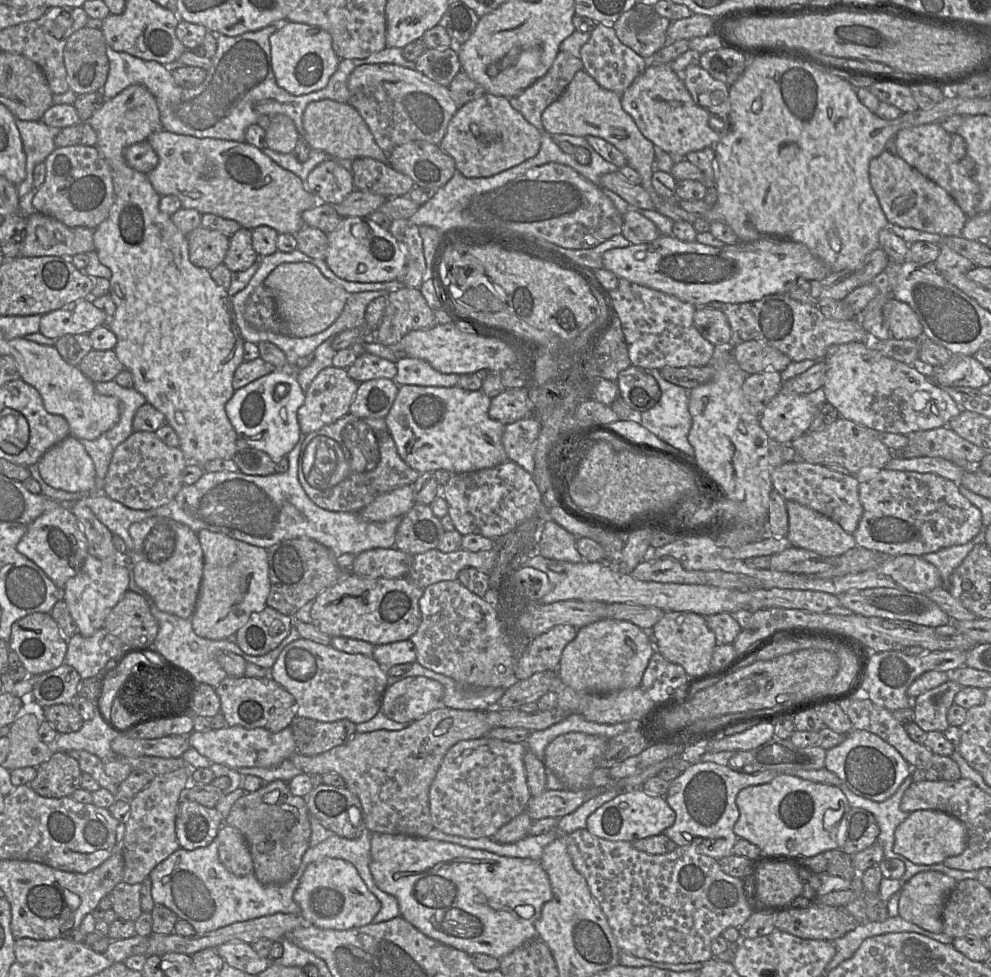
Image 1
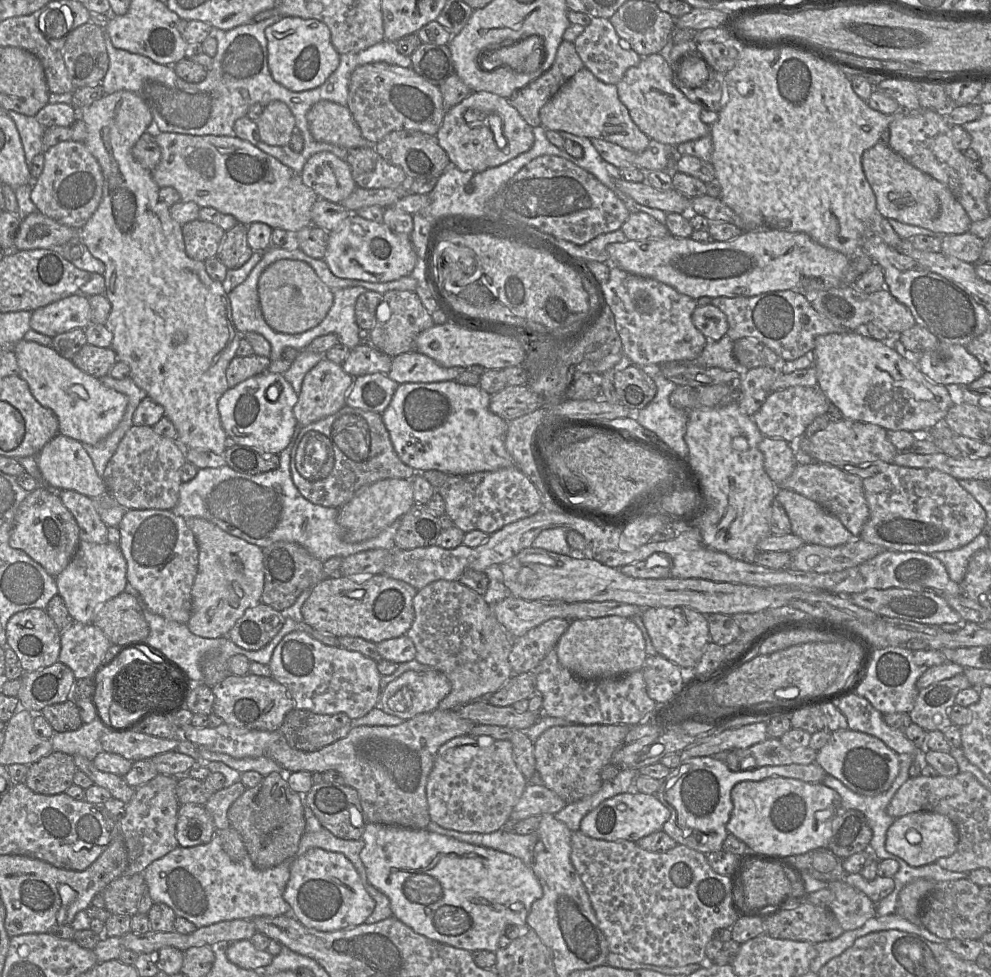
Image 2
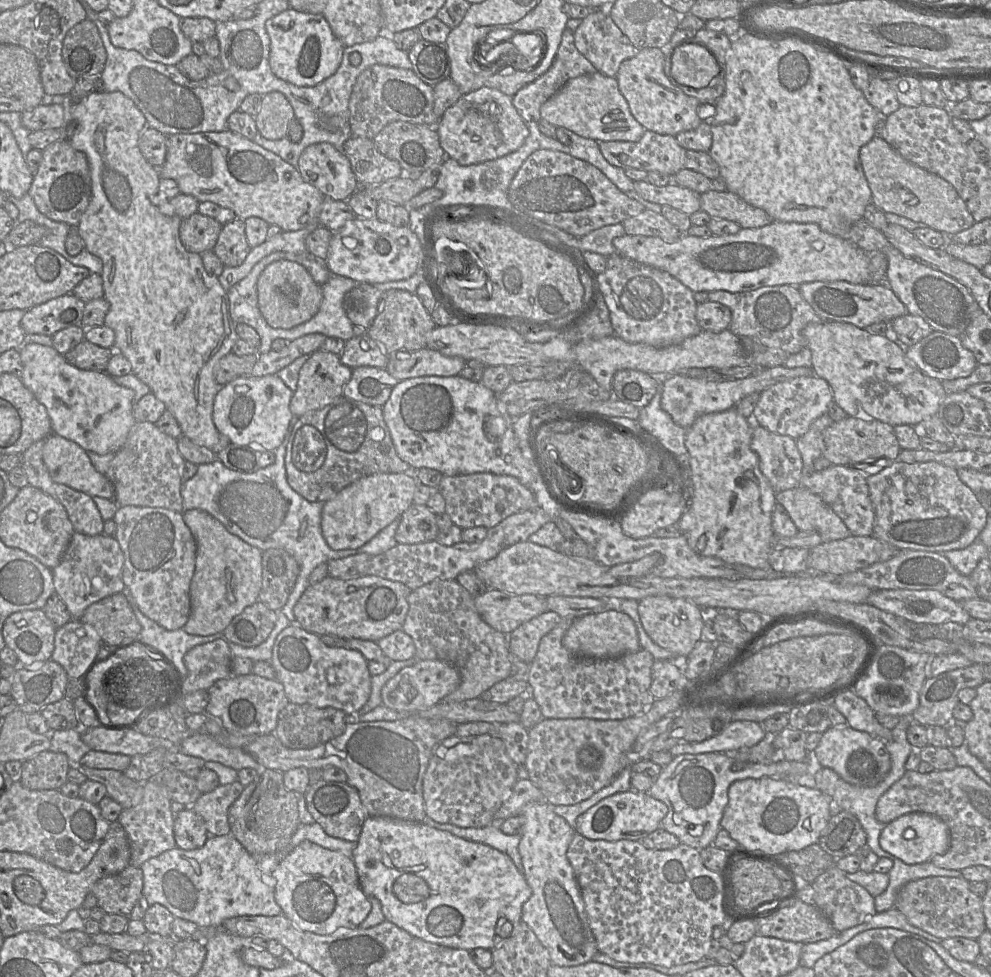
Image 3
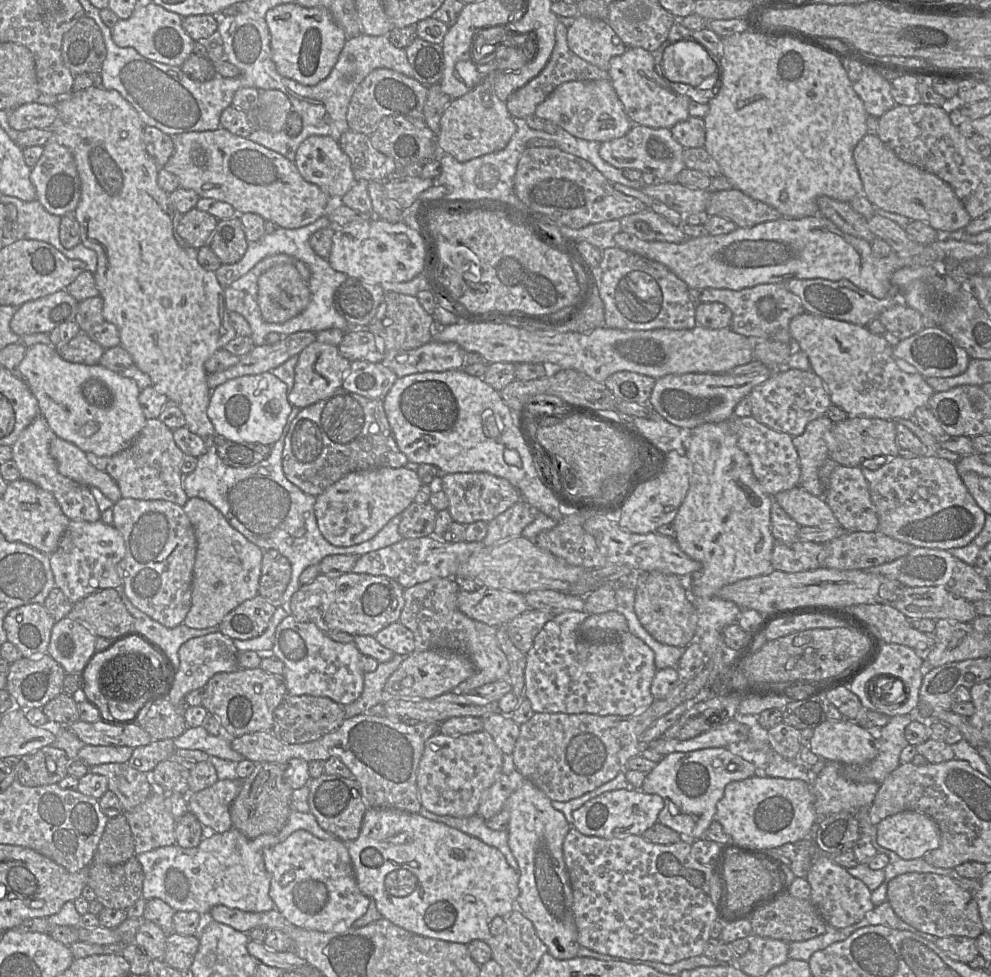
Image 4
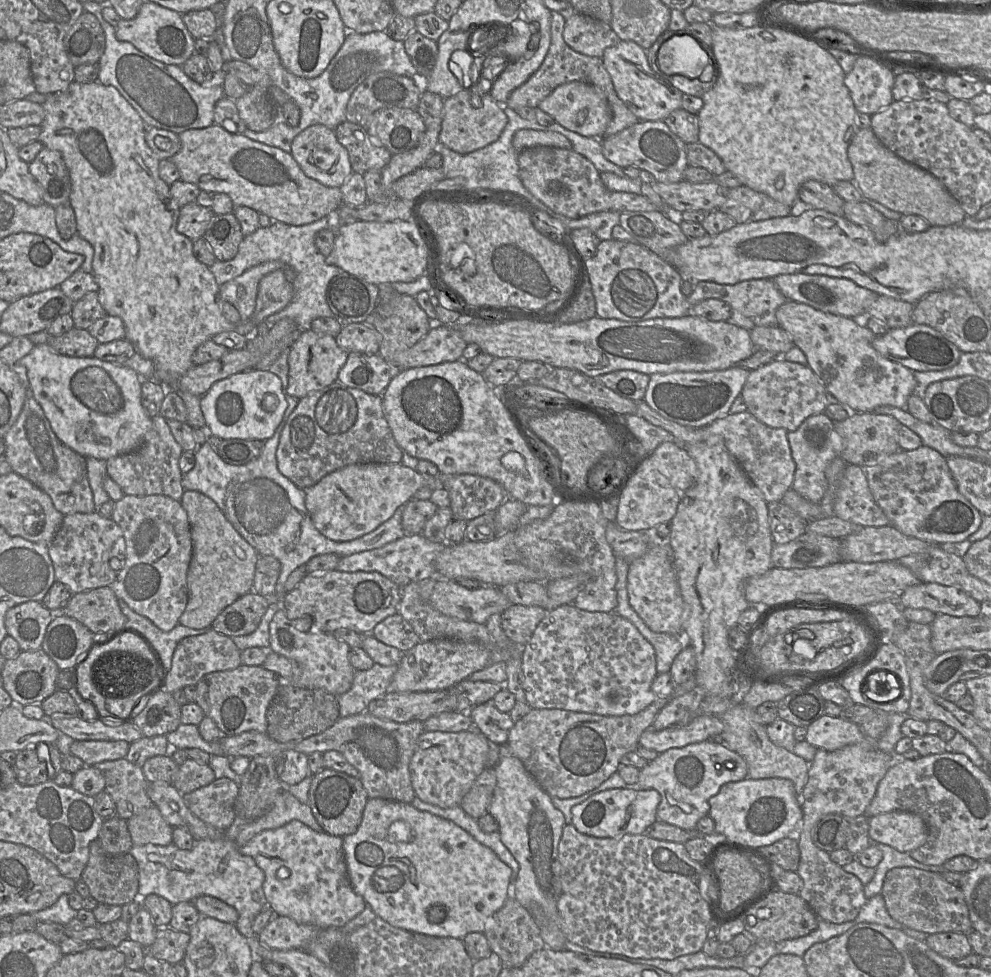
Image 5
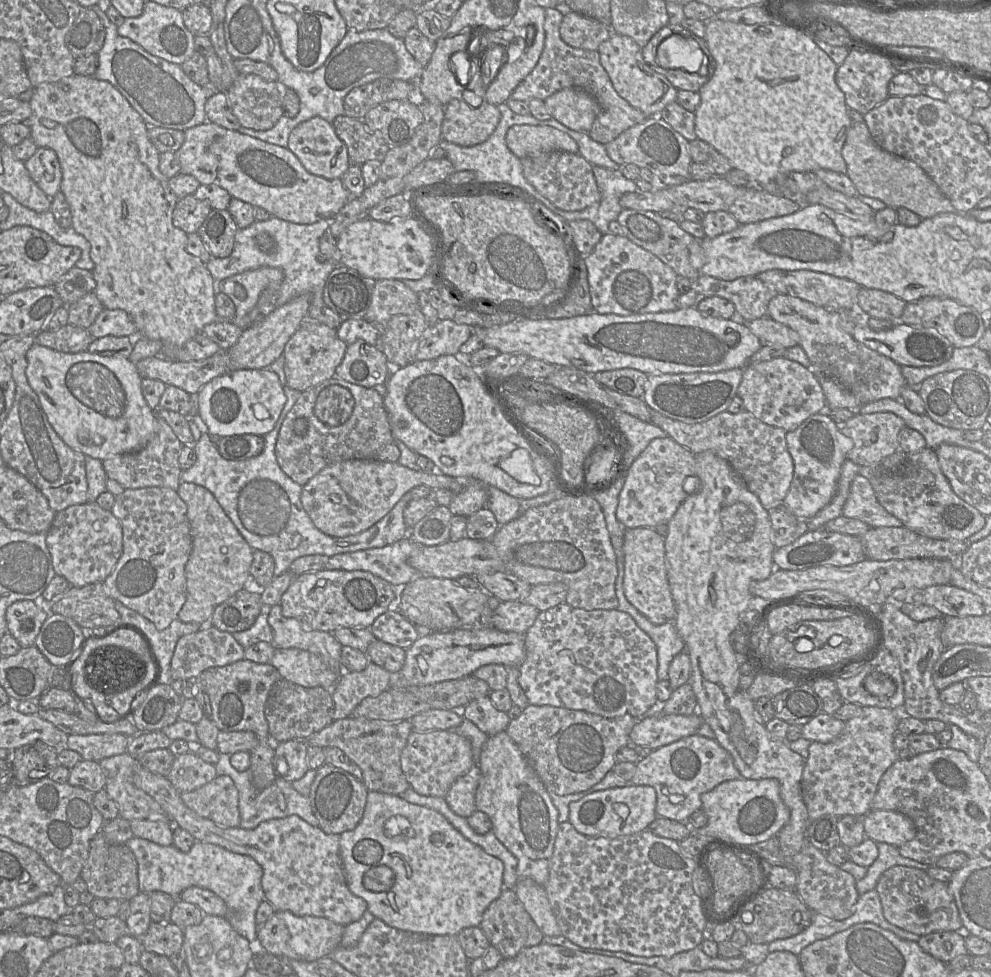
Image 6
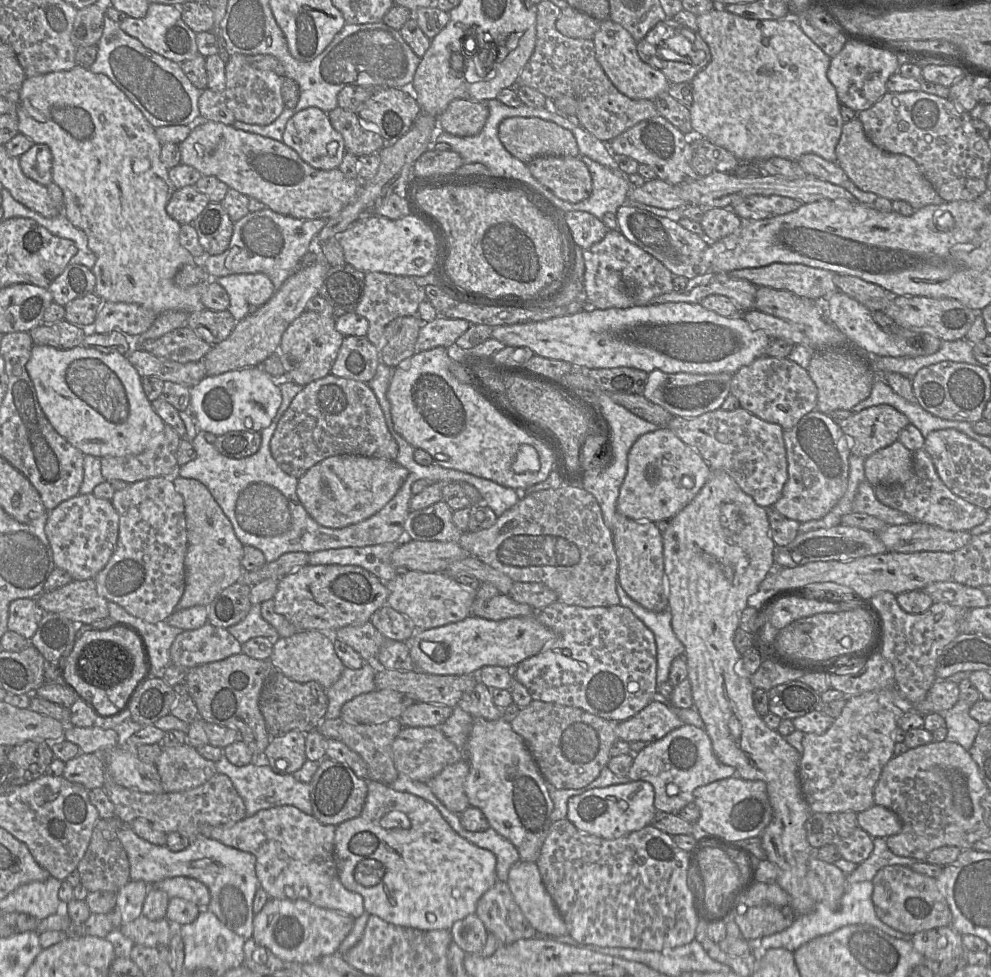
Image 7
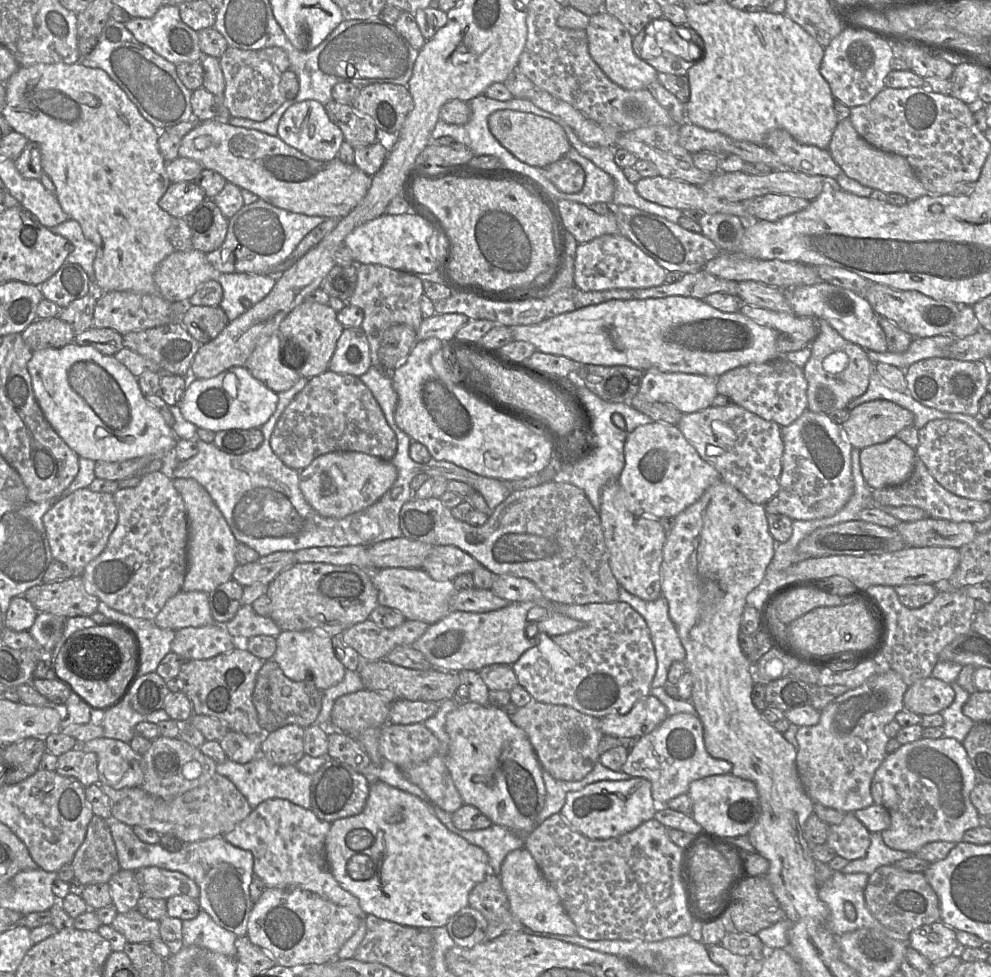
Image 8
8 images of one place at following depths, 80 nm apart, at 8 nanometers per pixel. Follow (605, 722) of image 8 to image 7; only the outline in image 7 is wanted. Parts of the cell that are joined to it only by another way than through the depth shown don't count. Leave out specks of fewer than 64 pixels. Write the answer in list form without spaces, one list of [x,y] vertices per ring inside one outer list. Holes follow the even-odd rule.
[[[657,700],[651,701],[630,719],[618,722],[618,740],[627,742],[655,742],[685,723],[669,707]]]

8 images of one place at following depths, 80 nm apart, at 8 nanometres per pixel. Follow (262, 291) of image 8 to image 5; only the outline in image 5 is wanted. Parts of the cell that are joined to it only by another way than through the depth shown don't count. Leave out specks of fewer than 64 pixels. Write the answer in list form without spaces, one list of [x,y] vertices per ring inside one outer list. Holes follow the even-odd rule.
[[[272,260],[251,267],[219,287],[223,301],[229,302],[238,310],[242,322],[248,322],[255,310],[260,280],[275,270],[282,270],[286,279],[290,283],[294,282],[295,270],[284,262]]]

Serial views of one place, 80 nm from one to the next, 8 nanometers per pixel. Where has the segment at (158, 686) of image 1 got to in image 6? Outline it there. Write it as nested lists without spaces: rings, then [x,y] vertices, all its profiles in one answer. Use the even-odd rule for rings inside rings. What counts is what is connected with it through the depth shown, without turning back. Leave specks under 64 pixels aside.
[[[121,629],[105,637],[87,636],[78,657],[68,667],[73,692],[104,722],[130,717],[131,705],[137,695],[144,695],[158,680],[156,659],[146,642],[134,631]]]

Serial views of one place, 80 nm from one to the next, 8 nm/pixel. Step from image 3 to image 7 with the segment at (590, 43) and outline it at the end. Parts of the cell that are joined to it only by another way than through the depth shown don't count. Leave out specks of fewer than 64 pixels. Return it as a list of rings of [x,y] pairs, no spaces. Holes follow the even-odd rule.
[[[571,6],[562,10],[556,21],[557,30],[566,37],[593,40],[599,30],[599,21]]]

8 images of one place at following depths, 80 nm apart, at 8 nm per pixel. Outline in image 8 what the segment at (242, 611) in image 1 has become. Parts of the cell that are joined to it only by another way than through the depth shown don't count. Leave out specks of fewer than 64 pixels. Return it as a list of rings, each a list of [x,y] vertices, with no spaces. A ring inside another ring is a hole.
[[[174,478],[173,485],[182,496],[187,512],[187,572],[182,590],[210,593],[232,579],[233,571],[238,565],[235,558],[238,541],[221,511],[200,483],[192,478]]]

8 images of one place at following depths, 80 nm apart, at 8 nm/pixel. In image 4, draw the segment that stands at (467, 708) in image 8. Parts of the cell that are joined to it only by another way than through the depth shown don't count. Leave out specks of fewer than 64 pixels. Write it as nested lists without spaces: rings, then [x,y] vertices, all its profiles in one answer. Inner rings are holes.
[[[514,770],[511,774],[509,774],[509,779],[514,781],[514,791],[508,797],[504,804],[504,810],[507,811],[509,815],[509,828],[508,828],[508,844],[516,858],[518,865],[520,867],[519,874],[519,896],[517,898],[517,908],[533,923],[534,928],[538,937],[541,941],[547,946],[548,952],[556,959],[559,960],[567,960],[574,958],[578,955],[578,950],[580,948],[580,944],[578,942],[578,931],[575,924],[574,919],[574,911],[573,911],[573,890],[570,883],[569,873],[565,864],[564,855],[563,855],[563,843],[566,835],[568,834],[570,828],[572,827],[566,820],[564,814],[558,810],[556,810],[552,806],[552,800],[539,788],[537,788],[531,781],[526,779],[519,771]]]

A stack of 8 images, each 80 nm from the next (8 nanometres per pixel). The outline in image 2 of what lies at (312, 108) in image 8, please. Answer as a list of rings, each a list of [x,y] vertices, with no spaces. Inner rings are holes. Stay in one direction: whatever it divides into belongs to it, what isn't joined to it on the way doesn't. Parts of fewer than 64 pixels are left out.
[[[328,151],[313,154],[305,163],[301,177],[319,199],[341,203],[357,187],[350,165]]]

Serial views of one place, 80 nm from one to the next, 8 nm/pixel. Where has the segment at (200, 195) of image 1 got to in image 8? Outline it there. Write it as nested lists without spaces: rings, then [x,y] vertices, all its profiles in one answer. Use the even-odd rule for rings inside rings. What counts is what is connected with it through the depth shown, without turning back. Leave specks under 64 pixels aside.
[[[215,120],[199,122],[201,123],[182,137],[179,156],[195,160],[203,168],[218,172],[227,182],[253,192],[276,207],[311,216],[342,218],[354,209],[368,192],[371,176],[355,164],[344,163],[338,156],[329,161],[319,161],[286,144],[278,136]]]

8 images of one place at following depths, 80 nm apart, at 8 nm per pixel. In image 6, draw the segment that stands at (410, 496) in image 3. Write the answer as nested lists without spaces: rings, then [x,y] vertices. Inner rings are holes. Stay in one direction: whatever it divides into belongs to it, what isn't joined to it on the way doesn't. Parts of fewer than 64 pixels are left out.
[[[353,459],[332,464],[311,478],[302,486],[301,502],[318,529],[333,537],[347,537],[377,523],[416,486],[425,485],[431,489],[449,489],[459,493],[470,482],[481,481],[415,471],[398,462]]]

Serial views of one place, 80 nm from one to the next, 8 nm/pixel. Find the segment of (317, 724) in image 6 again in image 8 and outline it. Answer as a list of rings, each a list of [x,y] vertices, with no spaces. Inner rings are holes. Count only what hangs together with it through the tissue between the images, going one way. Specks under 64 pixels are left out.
[[[272,659],[264,661],[257,674],[252,696],[262,731],[270,733],[290,724],[305,729],[315,724],[322,708],[322,692],[312,681],[289,679]]]

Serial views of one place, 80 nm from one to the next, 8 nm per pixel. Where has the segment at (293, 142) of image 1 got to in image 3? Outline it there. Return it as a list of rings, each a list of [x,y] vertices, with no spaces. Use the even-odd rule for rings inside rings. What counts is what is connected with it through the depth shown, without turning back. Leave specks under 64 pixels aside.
[[[281,92],[263,95],[259,112],[254,118],[258,133],[268,140],[287,137],[289,125],[296,119],[289,100]]]

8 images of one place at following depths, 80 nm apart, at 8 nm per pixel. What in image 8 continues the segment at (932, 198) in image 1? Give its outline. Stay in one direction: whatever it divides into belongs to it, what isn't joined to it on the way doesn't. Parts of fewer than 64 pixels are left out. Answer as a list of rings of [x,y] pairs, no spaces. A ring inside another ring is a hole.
[[[849,118],[838,122],[832,134],[828,151],[842,171],[862,185],[886,193],[899,193],[907,197],[908,200],[915,200],[929,194],[904,157],[883,152],[870,145],[860,137]]]

